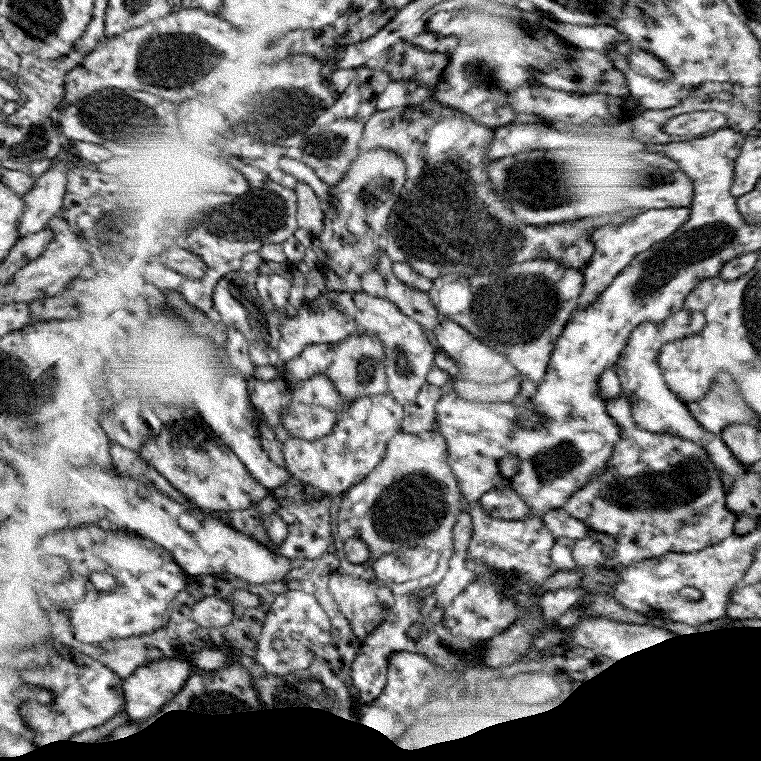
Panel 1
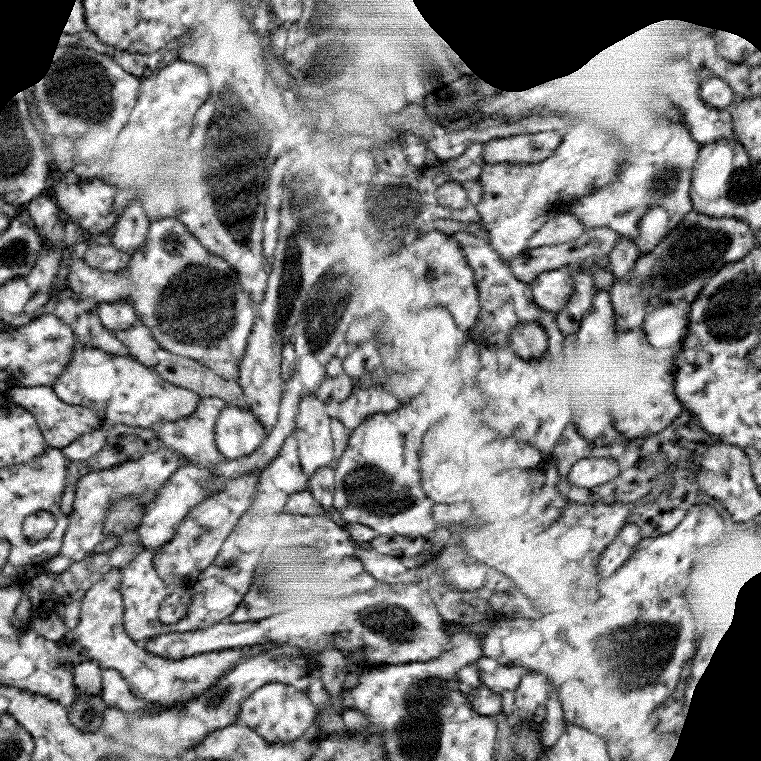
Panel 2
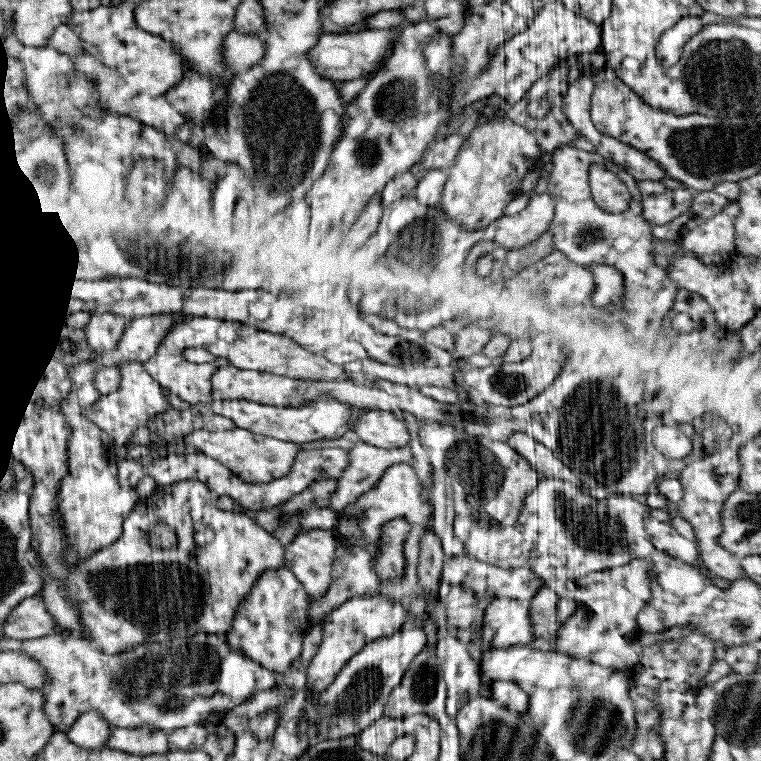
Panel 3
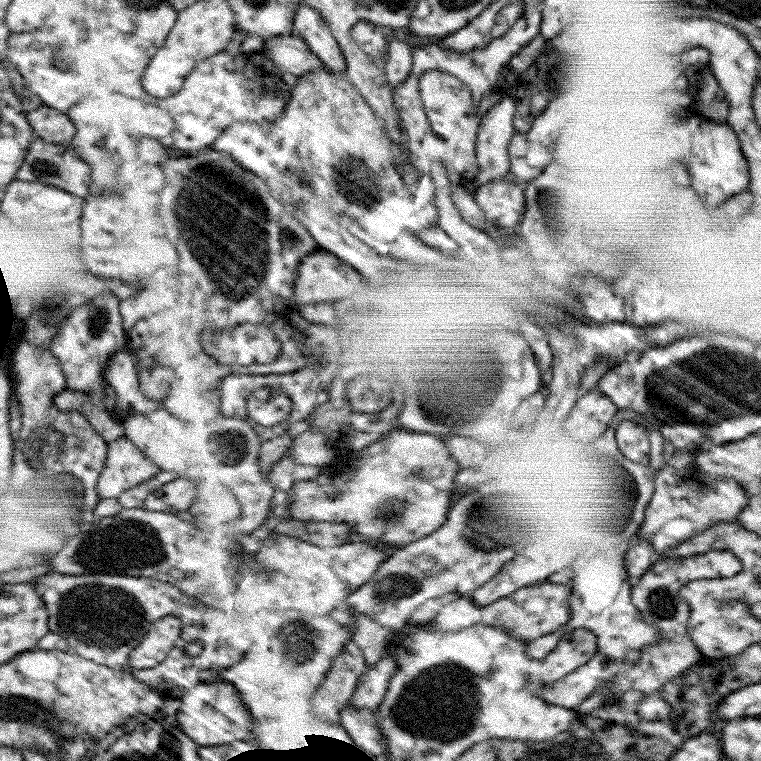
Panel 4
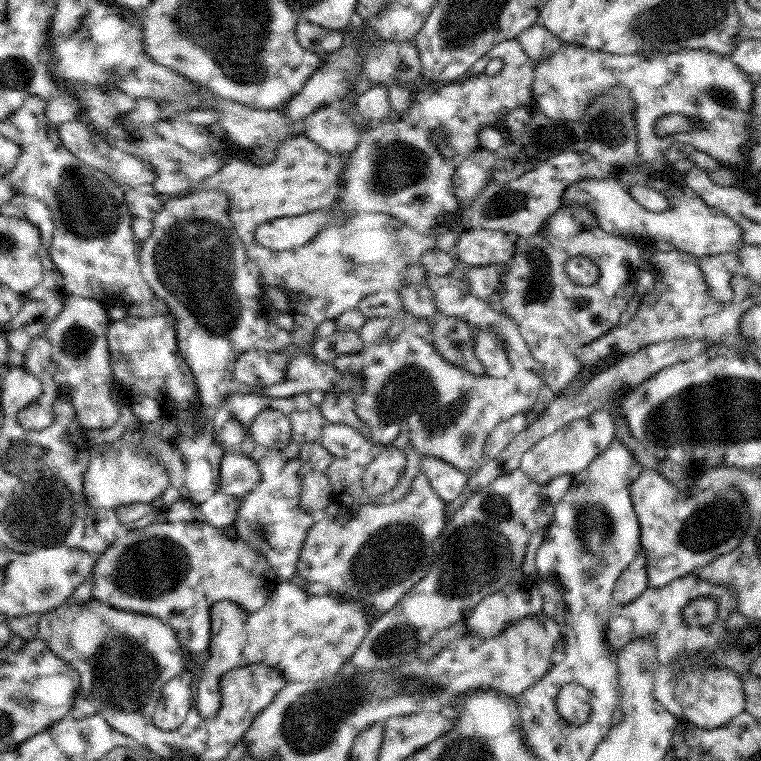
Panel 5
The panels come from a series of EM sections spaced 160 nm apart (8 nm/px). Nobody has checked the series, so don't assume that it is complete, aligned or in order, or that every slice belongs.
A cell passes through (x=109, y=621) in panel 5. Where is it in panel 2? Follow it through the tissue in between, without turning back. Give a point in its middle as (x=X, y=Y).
(x=736, y=403)

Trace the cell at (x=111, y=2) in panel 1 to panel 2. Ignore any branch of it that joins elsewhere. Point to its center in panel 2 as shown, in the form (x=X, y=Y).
(x=88, y=99)

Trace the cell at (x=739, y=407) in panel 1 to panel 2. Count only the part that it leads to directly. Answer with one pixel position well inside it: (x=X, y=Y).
(x=236, y=744)

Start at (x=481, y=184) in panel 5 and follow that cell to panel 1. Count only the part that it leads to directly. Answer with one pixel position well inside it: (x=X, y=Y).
(x=441, y=219)

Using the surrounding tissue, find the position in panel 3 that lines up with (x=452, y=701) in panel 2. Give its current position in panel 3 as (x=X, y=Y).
(x=237, y=30)

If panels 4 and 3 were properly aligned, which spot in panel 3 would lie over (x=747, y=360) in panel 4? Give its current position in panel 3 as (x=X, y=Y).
(x=130, y=261)

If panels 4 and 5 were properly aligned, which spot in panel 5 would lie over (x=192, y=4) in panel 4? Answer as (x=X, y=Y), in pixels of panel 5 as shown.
(x=155, y=67)

